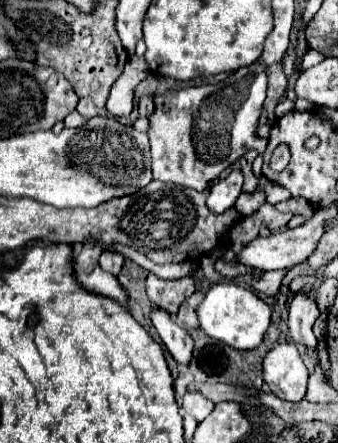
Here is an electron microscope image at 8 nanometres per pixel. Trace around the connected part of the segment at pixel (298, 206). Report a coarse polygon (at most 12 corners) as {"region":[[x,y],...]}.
{"region":[[302,198],[276,204],[276,210],[314,218],[316,208]]}

